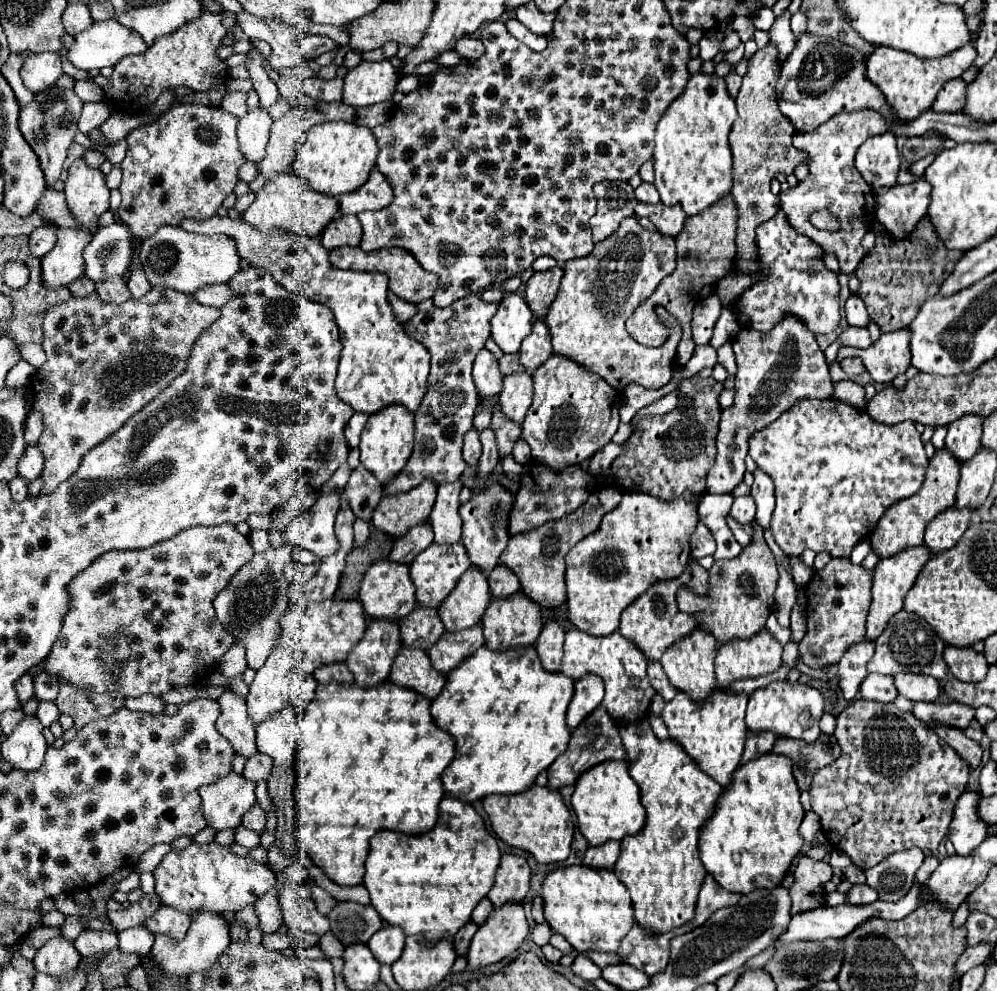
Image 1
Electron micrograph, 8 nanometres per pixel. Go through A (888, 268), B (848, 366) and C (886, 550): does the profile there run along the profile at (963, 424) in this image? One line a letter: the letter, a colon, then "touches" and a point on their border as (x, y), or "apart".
A: apart
B: apart
C: touches (952, 453)

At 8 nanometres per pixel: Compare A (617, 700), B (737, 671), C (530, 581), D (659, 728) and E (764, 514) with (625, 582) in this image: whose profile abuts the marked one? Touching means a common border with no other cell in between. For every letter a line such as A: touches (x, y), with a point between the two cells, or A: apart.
A: touches (592, 633)
B: apart
C: touches (582, 539)
D: apart
E: apart

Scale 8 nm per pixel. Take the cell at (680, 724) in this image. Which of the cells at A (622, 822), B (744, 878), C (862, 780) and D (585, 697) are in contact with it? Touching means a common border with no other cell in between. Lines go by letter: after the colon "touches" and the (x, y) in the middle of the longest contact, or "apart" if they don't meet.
A: apart
B: touches (732, 775)
C: apart
D: apart

